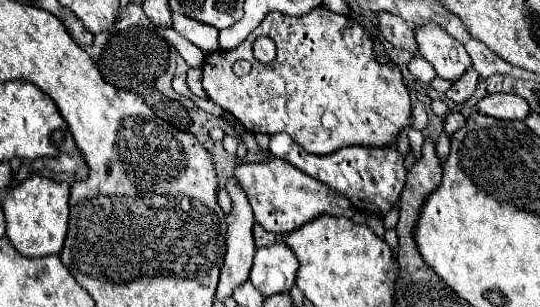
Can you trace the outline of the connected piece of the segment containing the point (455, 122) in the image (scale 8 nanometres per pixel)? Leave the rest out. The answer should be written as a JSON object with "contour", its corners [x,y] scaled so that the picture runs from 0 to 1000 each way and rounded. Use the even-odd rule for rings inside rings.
{"contour":[[[835,362],[835,368],[828,375],[828,388],[824,388],[824,427],[828,427],[831,440],[839,440],[839,427],[850,420],[850,414],[857,414],[857,401],[861,401],[861,381],[857,381],[850,362]]]}

